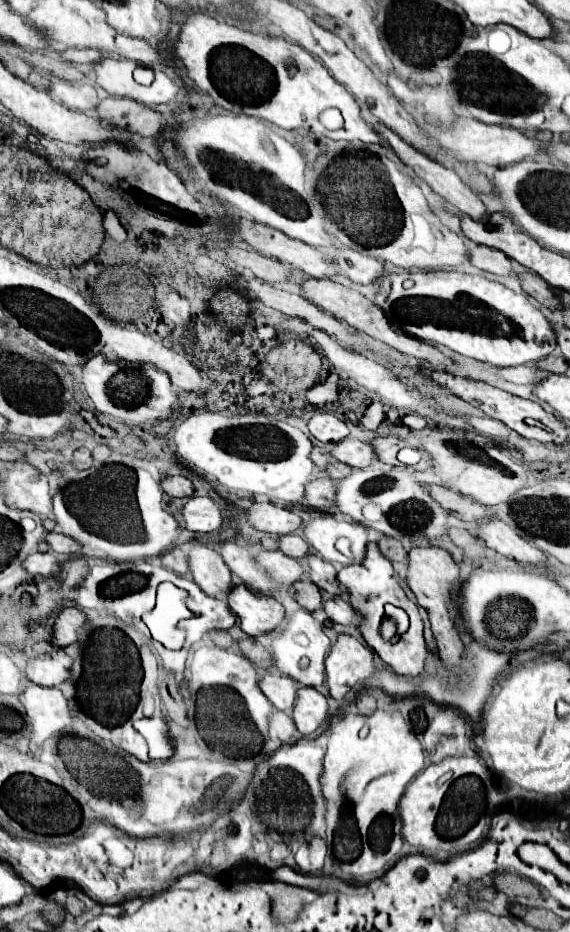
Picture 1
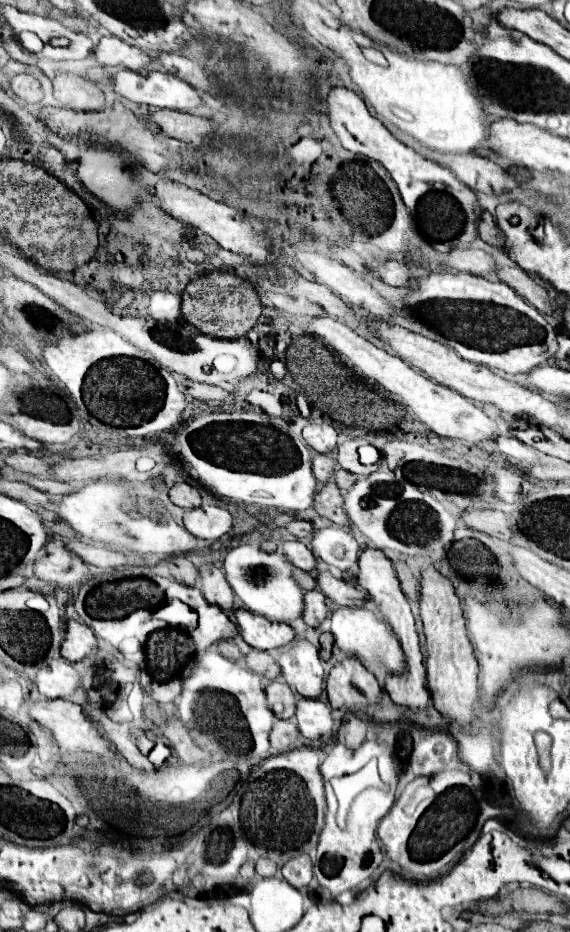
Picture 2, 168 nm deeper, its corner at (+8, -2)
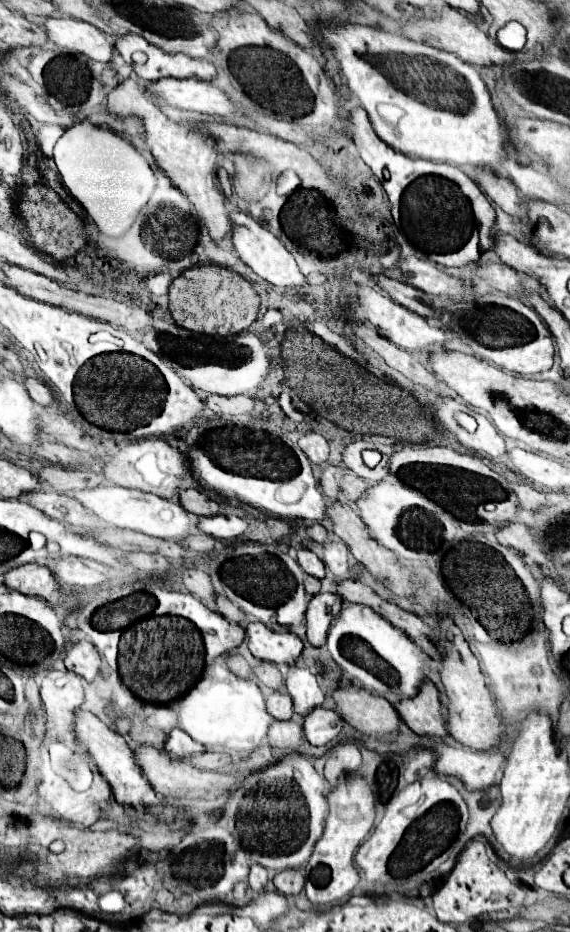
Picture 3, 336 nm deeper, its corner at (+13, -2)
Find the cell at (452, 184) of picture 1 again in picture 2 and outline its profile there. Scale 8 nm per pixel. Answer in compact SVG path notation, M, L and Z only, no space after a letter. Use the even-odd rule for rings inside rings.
M482 211L482 219L480 219L480 223L478 223L478 233L480 233L480 237L482 237L484 241L488 241L490 245L502 247L502 235L500 235L500 231L496 229L494 219L492 219L492 215L490 215L488 211Z

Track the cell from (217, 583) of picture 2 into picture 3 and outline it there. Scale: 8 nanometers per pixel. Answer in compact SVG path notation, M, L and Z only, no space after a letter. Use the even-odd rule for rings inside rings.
M217 595L217 609L219 609L219 613L225 617L225 619L229 619L231 623L239 623L239 625L245 625L247 623L247 617L227 599L227 597L221 597L221 595Z

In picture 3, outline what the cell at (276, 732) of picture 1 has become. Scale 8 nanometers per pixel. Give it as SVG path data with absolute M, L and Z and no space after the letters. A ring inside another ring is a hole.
M295 719L273 721L269 727L269 745L275 749L295 751L305 741L303 727Z

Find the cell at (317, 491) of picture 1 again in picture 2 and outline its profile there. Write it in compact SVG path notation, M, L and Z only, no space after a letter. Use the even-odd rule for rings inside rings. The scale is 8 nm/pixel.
M326 481L322 485L322 489L316 493L316 497L314 497L314 509L324 519L330 519L330 521L340 523L340 525L348 523L348 519L344 515L344 509L342 509L340 489L338 489L338 485L334 481Z

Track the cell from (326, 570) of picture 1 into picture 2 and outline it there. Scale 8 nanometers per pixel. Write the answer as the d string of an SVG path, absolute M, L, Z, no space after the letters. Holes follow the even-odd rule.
M320 571L316 579L320 591L334 601L336 605L362 605L364 603L364 593L358 591L354 585L332 577L330 571Z

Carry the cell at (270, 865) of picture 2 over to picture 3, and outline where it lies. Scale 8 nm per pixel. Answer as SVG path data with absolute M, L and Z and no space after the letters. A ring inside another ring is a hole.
M253 865L251 873L249 873L249 885L251 885L251 889L253 891L265 891L267 883L269 883L267 871L263 867L259 867L259 865Z

